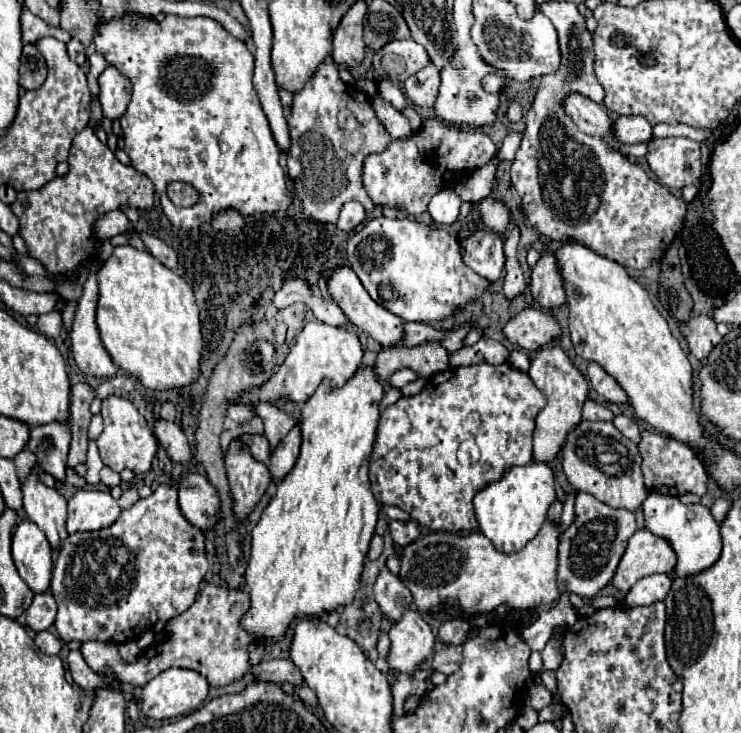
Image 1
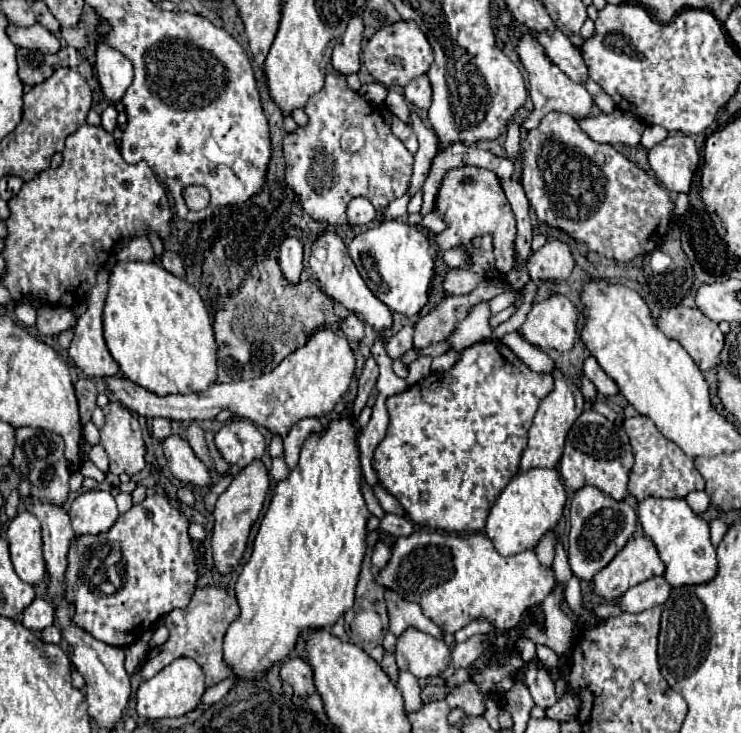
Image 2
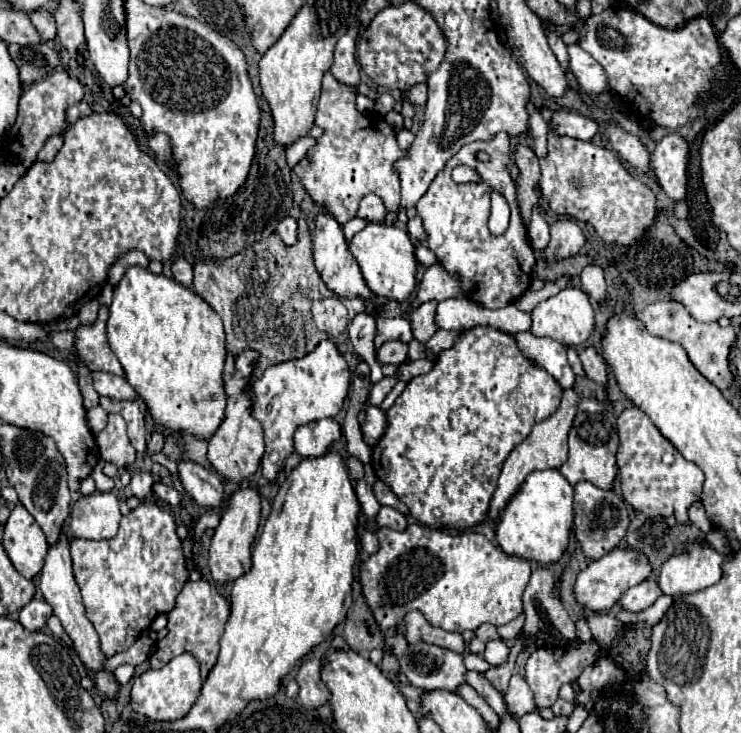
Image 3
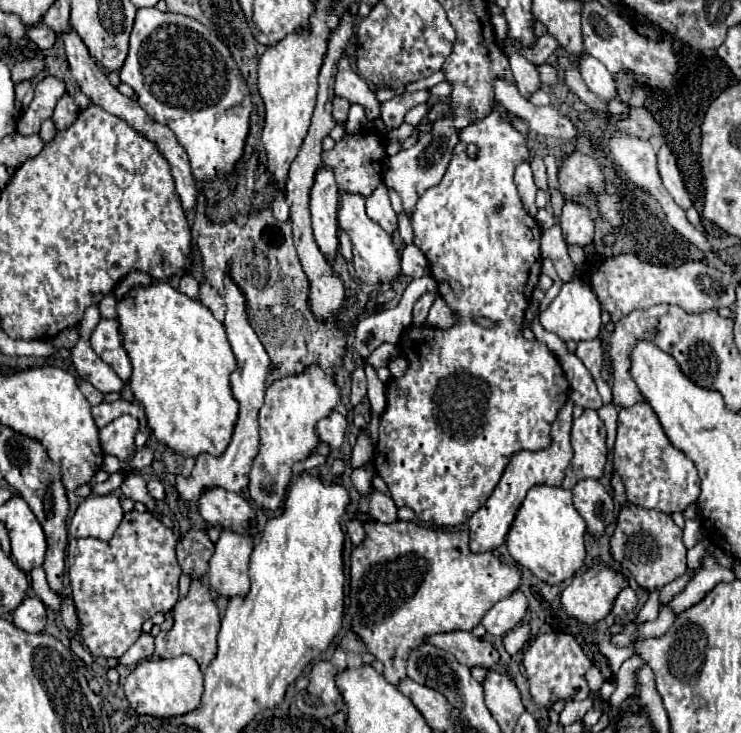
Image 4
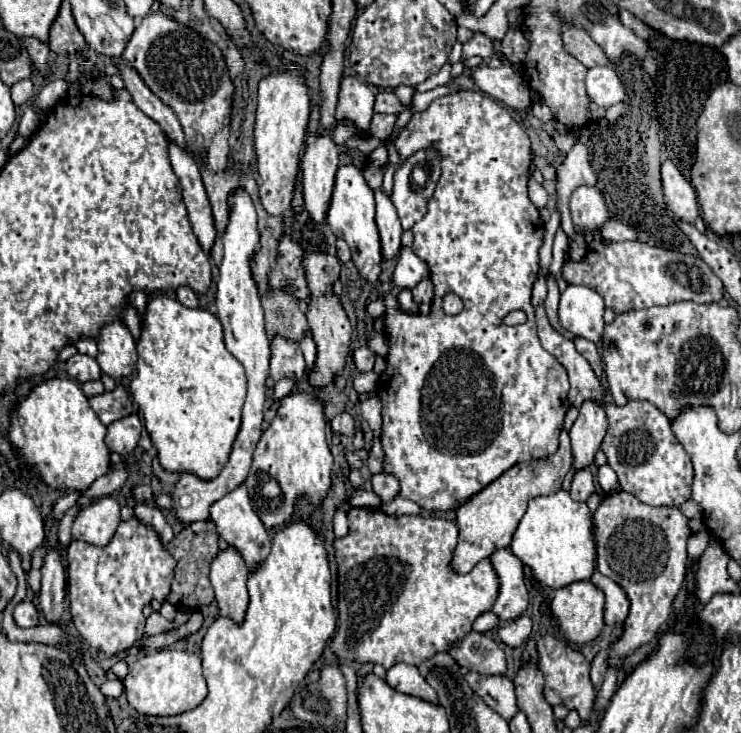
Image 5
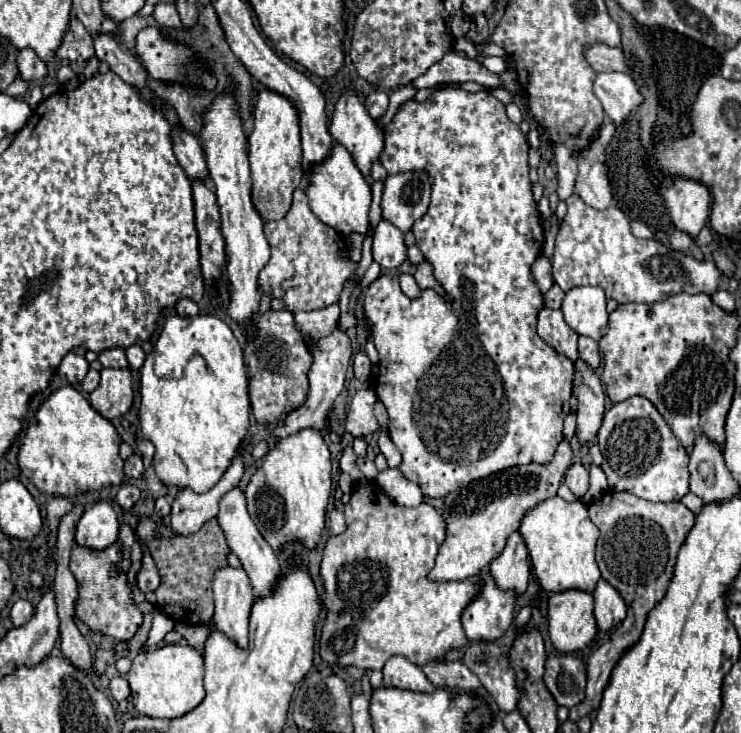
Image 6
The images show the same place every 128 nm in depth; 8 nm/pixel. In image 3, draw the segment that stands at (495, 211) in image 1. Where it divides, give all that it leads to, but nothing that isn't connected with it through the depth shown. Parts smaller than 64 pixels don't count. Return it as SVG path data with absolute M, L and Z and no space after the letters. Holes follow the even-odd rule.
M498 132L492 140L472 142L460 148L458 154L452 156L452 164L444 166L444 172L432 180L428 192L416 202L416 214L422 218L426 240L424 244L436 254L438 264L448 274L458 274L458 282L466 296L480 304L482 308L504 308L530 288L534 280L534 250L528 240L528 228L520 218L520 208L516 200L516 184L510 178L510 136L506 132ZM484 150L490 160L476 162L474 154ZM456 166L470 166L482 178L478 184L456 184L452 180L452 170ZM490 192L500 192L506 196L510 204L510 226L504 234L492 236L488 230L488 216L490 216Z

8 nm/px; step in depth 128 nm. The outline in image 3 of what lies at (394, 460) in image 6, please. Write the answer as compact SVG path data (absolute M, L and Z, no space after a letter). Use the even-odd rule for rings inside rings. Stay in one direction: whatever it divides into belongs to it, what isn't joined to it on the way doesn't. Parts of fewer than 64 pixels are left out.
M434 264L424 272L424 278L418 284L418 292L412 300L412 308L416 308L422 302L428 302L428 300L440 302L440 300L454 298L454 296L458 298L464 294L460 292L460 288L456 288L456 280L452 280L452 276L448 276L448 272L444 272L444 268ZM358 314L352 324L350 324L350 342L354 352L358 354L360 360L364 360L370 366L370 382L376 384L384 378L380 364L376 360L376 350L374 350L374 338L378 330L374 324L374 318L370 314Z

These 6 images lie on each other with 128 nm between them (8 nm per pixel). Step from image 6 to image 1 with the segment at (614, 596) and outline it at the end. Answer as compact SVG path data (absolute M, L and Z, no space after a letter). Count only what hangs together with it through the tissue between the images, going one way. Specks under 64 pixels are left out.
M652 574L646 576L642 580L638 580L630 592L626 594L624 602L634 608L634 606L650 606L654 602L660 602L666 598L668 590L670 590L672 578L668 574Z

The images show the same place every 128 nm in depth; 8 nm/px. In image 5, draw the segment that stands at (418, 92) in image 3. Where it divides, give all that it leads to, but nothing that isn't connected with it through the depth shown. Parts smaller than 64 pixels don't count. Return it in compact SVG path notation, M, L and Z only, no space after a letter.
M378 92L374 108L380 114L400 114L404 110L404 106L400 104L400 100L396 100L394 92Z

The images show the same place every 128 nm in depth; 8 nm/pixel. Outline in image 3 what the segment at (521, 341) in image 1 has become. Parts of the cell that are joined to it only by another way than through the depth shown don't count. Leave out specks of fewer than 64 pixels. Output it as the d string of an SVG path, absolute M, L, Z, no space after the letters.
M576 286L560 290L556 296L540 302L532 310L532 328L530 328L530 332L534 336L550 336L550 338L562 342L564 346L578 346L578 344L584 344L590 338L592 330L594 330L592 304L588 300L588 294L582 292Z

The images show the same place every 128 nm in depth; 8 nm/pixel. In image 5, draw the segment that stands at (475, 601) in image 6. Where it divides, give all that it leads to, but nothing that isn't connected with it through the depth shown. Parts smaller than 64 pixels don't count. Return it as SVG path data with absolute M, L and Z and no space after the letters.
M488 610L488 612L480 614L480 616L474 620L474 626L472 626L472 630L474 630L474 632L480 632L480 634L484 634L484 632L490 632L490 630L498 628L498 624L500 624L500 618L498 618L498 614L494 614L492 610Z

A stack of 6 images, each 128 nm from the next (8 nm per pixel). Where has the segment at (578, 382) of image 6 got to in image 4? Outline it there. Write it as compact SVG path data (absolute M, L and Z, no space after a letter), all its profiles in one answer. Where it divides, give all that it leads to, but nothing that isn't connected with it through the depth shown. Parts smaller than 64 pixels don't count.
M586 408L572 424L574 458L566 470L564 488L574 488L584 478L600 478L606 464L606 428L598 412Z

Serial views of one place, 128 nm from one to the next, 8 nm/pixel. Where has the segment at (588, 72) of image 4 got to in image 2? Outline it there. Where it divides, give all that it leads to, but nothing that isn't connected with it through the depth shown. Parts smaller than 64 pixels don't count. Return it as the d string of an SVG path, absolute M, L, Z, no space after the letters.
M536 32L536 38L540 40L540 44L544 44L548 56L552 56L552 60L556 60L556 64L560 64L560 68L564 68L568 76L572 76L572 80L580 84L586 82L588 66L582 58L580 48L576 48L568 36L564 36L562 32L556 32L556 36L548 36L546 32Z

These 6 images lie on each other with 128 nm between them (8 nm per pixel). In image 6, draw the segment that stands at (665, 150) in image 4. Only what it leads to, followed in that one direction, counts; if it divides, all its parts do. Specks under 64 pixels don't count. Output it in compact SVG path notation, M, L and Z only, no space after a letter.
M676 178L664 186L664 200L674 226L696 238L710 214L708 188L702 182Z

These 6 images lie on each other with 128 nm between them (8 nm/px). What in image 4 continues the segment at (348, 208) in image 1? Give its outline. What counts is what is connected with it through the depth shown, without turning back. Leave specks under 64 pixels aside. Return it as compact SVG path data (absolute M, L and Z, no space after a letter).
M380 184L366 200L366 212L368 216L380 224L390 236L396 232L398 228L398 214L392 210L390 206L390 198L388 198L388 188L384 184Z

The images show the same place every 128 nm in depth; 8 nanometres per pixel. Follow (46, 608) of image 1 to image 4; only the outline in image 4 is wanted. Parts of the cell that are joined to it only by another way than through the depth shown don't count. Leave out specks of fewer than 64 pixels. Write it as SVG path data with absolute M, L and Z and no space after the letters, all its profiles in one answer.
M24 598L12 612L14 626L26 632L42 632L46 626L46 606L40 598Z

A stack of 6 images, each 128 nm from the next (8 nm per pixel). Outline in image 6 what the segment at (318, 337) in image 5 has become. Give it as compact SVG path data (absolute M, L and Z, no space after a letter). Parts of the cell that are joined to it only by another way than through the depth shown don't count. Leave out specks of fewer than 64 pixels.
M334 328L334 332L326 338L322 338L314 350L314 362L312 362L312 368L310 368L310 374L308 374L308 380L310 380L310 394L308 394L308 400L304 402L304 406L292 410L284 420L282 424L278 424L274 430L272 430L272 442L280 440L280 438L286 438L286 436L292 436L304 428L314 428L314 430L320 430L324 424L326 424L326 416L336 400L336 396L340 394L340 390L344 388L344 378L346 378L346 370L348 370L348 362L352 358L352 346L350 346L350 338L346 336L346 332Z

